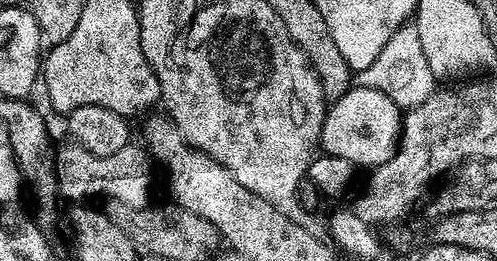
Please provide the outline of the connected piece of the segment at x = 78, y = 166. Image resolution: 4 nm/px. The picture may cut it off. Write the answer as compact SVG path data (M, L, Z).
M68 141L56 148L57 190L71 201L89 201L92 195L105 195L106 200L117 199L132 207L148 207L149 186L153 183L153 171L149 168L151 156L144 146L128 145L111 156L96 156L79 142Z

